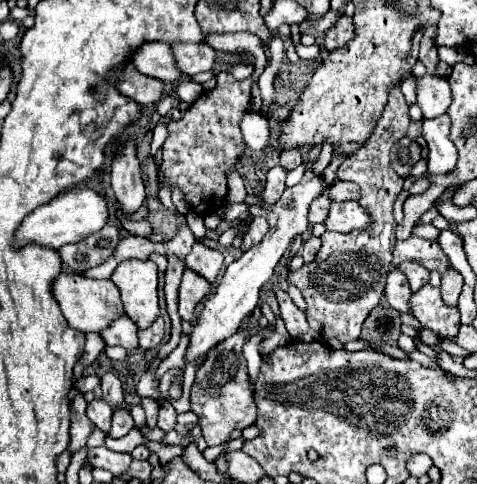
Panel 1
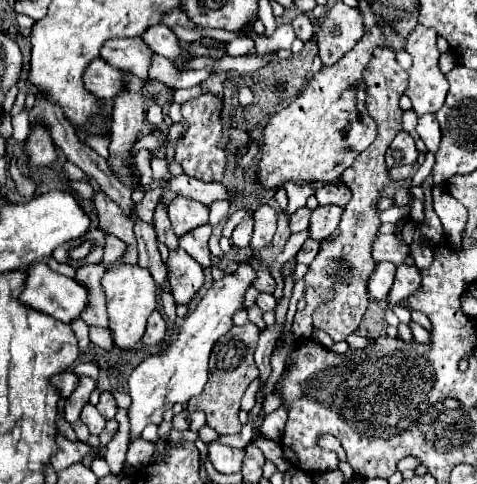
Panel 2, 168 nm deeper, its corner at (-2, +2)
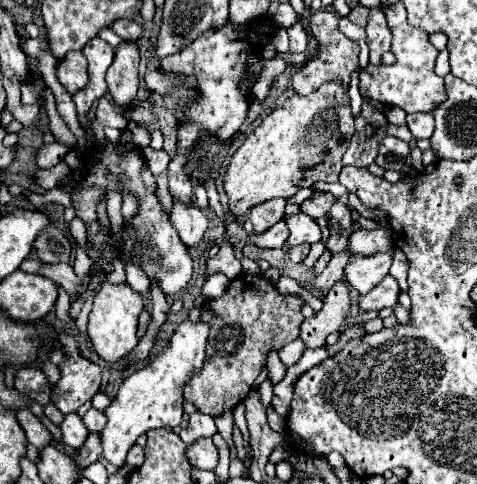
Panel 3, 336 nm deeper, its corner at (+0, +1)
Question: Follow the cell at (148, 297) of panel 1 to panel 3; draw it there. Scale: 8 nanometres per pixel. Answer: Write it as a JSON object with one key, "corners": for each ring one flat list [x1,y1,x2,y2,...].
{"corners":[[102,283,100,291,94,295,94,307,90,311,88,317,88,337,94,343,96,353,114,363,122,357,128,357,134,347,138,345,138,337,136,337,136,327,138,327,138,317,140,311,144,309,144,297,140,293,136,293,128,283]]}

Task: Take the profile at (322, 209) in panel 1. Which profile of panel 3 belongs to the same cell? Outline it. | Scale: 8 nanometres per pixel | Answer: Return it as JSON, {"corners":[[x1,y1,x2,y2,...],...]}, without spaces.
{"corners":[[282,219,272,229,268,229,266,233,250,235,246,239,246,243,252,243,256,247,282,247,286,243,286,239,288,239,288,227,286,227,286,223]]}

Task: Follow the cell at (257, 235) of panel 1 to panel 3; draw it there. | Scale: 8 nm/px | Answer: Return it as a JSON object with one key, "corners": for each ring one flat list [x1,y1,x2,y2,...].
{"corners":[[270,199,250,209,250,221,254,223,254,233,260,235,268,231,276,221,284,217,284,199]]}

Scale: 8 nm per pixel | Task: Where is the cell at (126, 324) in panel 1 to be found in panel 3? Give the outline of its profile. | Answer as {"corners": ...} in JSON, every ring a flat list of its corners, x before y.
{"corners":[[52,263,52,265,42,267,38,273,44,275,44,277,50,277,56,283,60,283,68,291,70,297,76,297,84,287,82,279,76,275,74,267,68,265,68,263]]}

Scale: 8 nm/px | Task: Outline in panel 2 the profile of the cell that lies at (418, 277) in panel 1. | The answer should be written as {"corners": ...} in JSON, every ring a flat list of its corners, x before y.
{"corners":[[400,264,398,270,396,270,396,276,394,276,394,284,388,292,388,298,386,302,388,304,400,304,404,298,408,298,416,288,418,288,418,282,420,282,420,272,416,266,404,266]]}

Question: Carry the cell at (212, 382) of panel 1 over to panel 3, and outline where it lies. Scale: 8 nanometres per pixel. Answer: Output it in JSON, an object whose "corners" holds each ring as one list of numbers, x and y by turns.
{"corners":[[238,275,228,291,220,299,212,299,208,311,200,315,202,321,210,323,210,335,206,343,206,361,200,375,192,377,184,387,184,399,192,403,200,413,210,417,220,417,234,409,246,399,254,381,258,379,266,353,270,349,280,349,290,343,300,333,300,323,304,321,300,307,304,301,298,295,282,297,278,289,256,275]]}

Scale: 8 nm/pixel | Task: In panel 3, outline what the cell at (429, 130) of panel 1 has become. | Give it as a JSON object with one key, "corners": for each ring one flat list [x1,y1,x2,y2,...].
{"corners":[[412,113,406,117,408,129,412,131,414,139,430,139,434,131,432,113]]}

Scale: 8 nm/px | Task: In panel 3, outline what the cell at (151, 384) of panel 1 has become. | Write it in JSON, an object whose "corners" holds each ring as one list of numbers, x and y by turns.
{"corners":[[186,319,182,321,174,335,170,337,168,347,152,359,146,367,134,371,124,379,124,383,118,389,116,399,110,407,104,409,104,415,108,419,104,431,102,431,102,455,114,463,116,467,124,465,128,449,136,443,136,439,158,427,178,427,182,423,182,403,184,403,184,387,190,379,190,375,198,375,204,367,206,359,206,339,210,333,210,325,198,319,196,323]]}

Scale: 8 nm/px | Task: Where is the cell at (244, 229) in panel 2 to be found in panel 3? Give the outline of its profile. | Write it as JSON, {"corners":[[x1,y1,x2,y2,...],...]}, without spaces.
{"corners":[[224,241,220,245,220,251,214,259,208,261,208,273,214,271,222,271,228,279,234,279,236,275,240,275,240,261,234,257,234,245,230,241]]}

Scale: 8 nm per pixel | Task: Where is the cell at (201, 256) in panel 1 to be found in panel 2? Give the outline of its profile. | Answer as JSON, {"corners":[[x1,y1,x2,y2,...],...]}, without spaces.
{"corners":[[204,224,204,226,198,226,196,230,186,232,180,238,180,248,186,250,204,268,210,266,210,250,208,250,208,238,210,238,210,234,212,234,212,226]]}

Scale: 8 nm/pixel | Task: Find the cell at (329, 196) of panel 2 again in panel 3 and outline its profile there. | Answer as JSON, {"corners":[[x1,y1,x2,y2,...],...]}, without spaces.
{"corners":[[316,191,310,199,306,199,300,207,306,215,314,217,314,219,320,219,322,215,328,213,328,207,332,207,332,203,336,201,336,197,332,193,320,193]]}

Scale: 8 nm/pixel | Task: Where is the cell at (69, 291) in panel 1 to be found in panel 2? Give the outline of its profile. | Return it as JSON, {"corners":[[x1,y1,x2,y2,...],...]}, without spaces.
{"corners":[[34,262,26,270,26,282,24,282,24,290,20,292,20,302,34,308,34,310,38,310,38,312,42,312,42,314,50,314,56,320,72,322,86,308,88,292,78,282,72,282,72,278,50,270,46,266,46,262]]}

